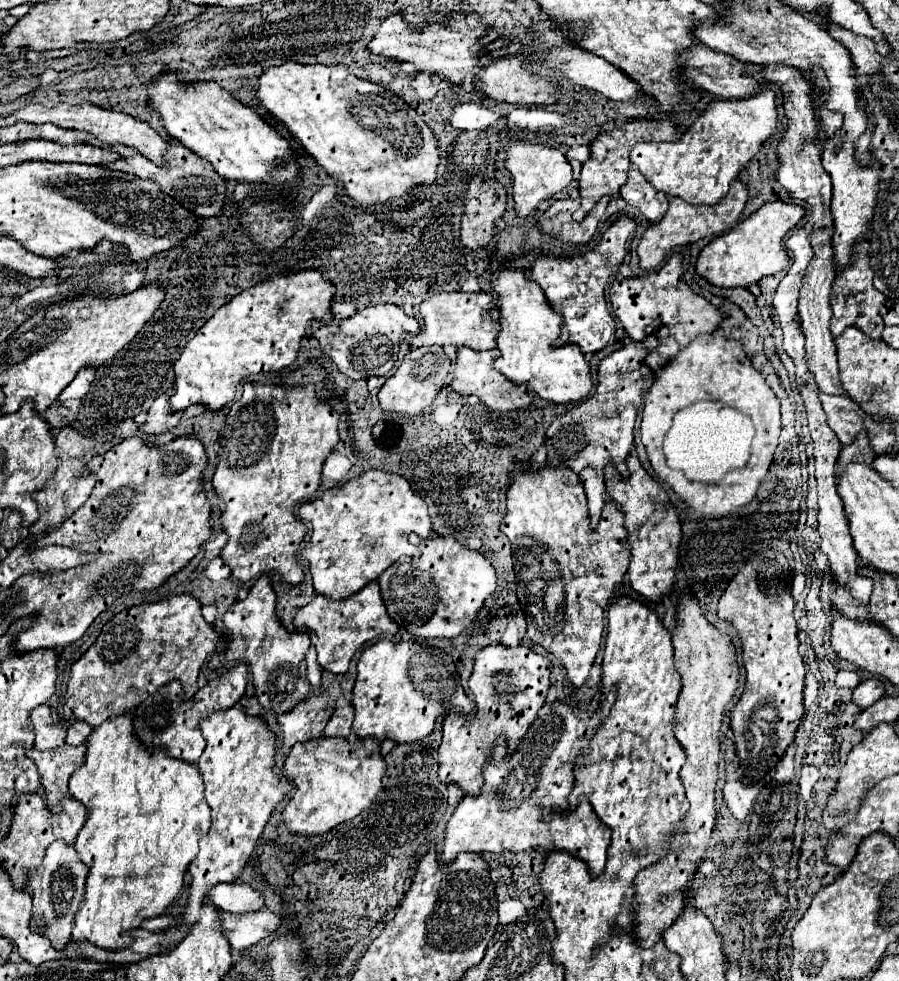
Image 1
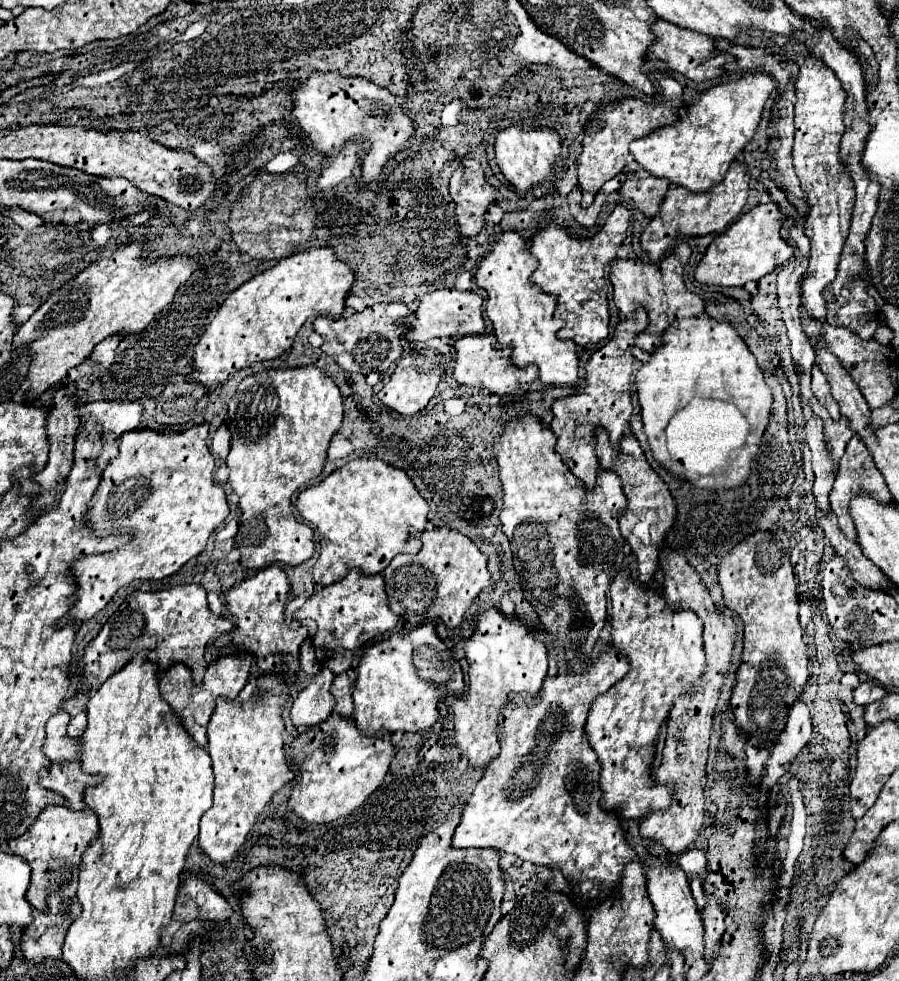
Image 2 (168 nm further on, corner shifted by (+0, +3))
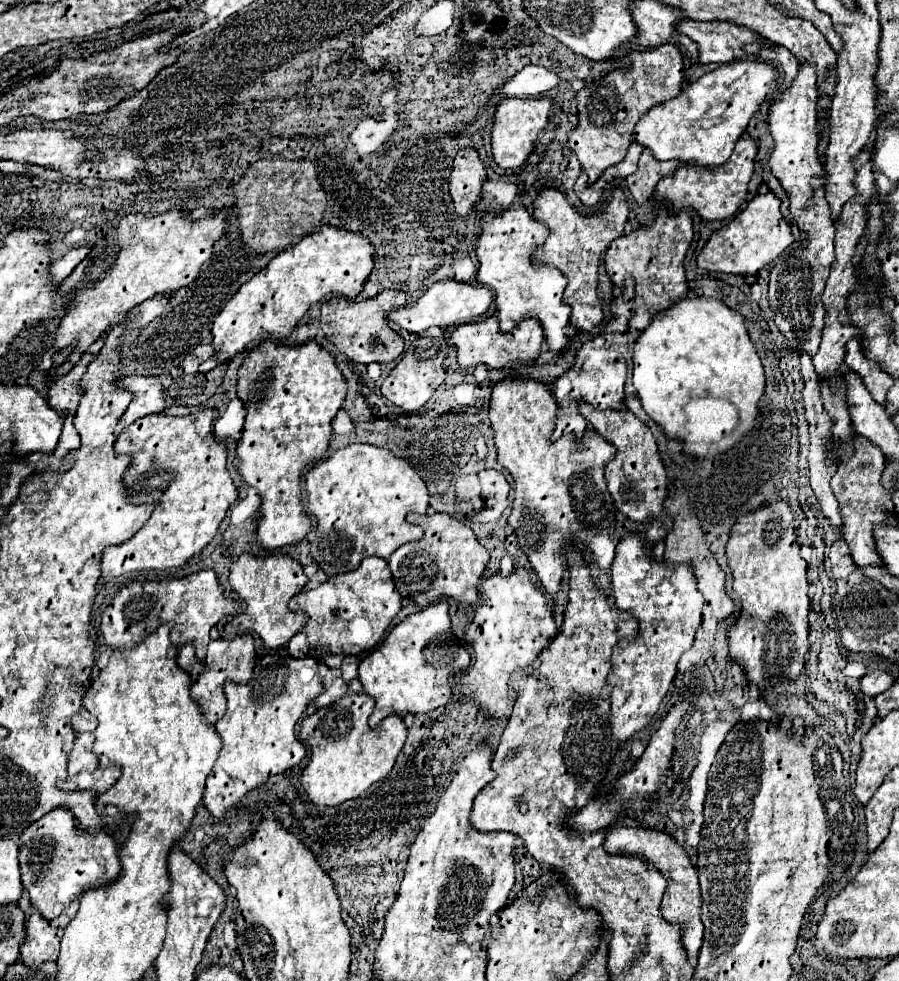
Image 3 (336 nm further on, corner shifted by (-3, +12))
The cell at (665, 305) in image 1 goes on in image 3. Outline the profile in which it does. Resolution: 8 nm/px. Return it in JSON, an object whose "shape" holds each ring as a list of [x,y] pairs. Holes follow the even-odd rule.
{"shape":[[[678,212],[676,216],[660,216],[652,226],[630,232],[628,236],[616,238],[606,256],[606,272],[610,274],[616,288],[624,290],[626,276],[634,276],[636,292],[642,296],[650,312],[662,312],[668,306],[688,296],[688,280],[684,274],[684,256],[692,242],[692,218],[690,214]]]}

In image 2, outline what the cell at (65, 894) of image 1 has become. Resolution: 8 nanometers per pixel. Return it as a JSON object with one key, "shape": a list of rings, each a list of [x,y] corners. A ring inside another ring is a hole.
{"shape":[[[73,867],[71,869],[71,879],[49,897],[47,911],[45,913],[37,913],[33,917],[33,923],[23,929],[23,935],[21,935],[21,951],[23,951],[25,961],[41,963],[45,959],[61,959],[63,939],[67,935],[69,925],[79,917],[79,913],[81,913],[81,903],[77,899],[77,867]]]}

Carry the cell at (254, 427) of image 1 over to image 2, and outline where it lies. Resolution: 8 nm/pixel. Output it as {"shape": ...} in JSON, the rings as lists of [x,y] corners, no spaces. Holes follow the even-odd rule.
{"shape":[[[295,367],[295,369],[269,369],[269,371],[259,371],[255,375],[249,375],[245,377],[239,387],[237,387],[237,393],[231,397],[229,401],[229,431],[233,435],[231,439],[231,451],[227,455],[227,467],[229,467],[229,485],[231,489],[239,495],[239,507],[241,507],[241,523],[239,523],[239,533],[237,533],[237,547],[241,549],[241,565],[245,569],[253,569],[253,571],[259,571],[259,569],[265,569],[269,565],[301,565],[303,561],[307,561],[311,555],[313,555],[313,529],[301,521],[297,521],[293,517],[293,509],[291,509],[291,497],[295,495],[295,491],[303,485],[309,485],[313,479],[317,479],[323,471],[323,465],[325,465],[325,457],[327,457],[327,447],[329,447],[329,441],[333,437],[333,433],[339,431],[341,427],[341,421],[343,421],[343,397],[341,397],[341,391],[339,387],[333,383],[333,379],[329,375],[325,375],[321,369],[317,367]]]}

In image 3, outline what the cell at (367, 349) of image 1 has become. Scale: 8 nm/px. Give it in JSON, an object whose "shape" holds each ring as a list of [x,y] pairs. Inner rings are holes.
{"shape":[[[386,290],[374,298],[362,302],[342,302],[340,298],[332,298],[322,304],[320,312],[320,328],[326,338],[352,362],[370,364],[370,362],[392,362],[404,350],[404,338],[388,326],[388,312],[398,306],[398,294],[394,290]]]}

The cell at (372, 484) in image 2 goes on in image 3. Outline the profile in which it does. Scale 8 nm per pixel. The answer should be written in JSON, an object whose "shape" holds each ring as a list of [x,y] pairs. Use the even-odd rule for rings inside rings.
{"shape":[[[350,444],[336,450],[306,474],[306,492],[308,508],[318,522],[312,558],[328,576],[358,568],[366,556],[388,558],[396,548],[424,534],[420,526],[406,522],[406,514],[428,510],[426,484],[404,458],[396,458],[386,448]]]}

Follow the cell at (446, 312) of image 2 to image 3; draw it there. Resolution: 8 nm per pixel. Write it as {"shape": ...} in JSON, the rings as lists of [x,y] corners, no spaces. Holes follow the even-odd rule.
{"shape":[[[442,280],[432,284],[416,304],[390,312],[390,320],[396,322],[402,330],[408,330],[414,334],[424,332],[432,326],[440,326],[442,330],[448,330],[448,328],[456,328],[460,324],[474,322],[476,318],[480,318],[492,304],[492,300],[494,300],[494,294],[486,286],[472,286],[472,284],[456,282],[456,280]]]}

